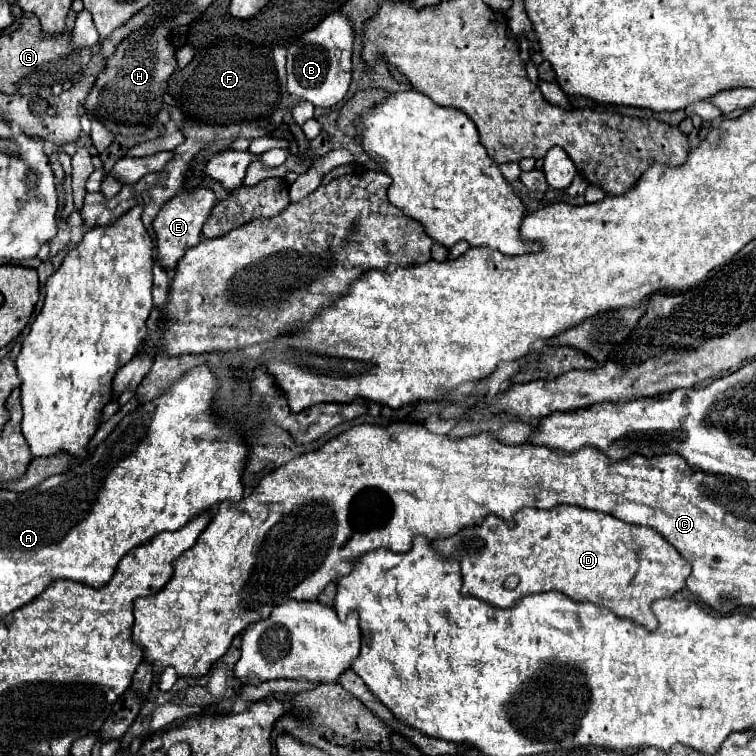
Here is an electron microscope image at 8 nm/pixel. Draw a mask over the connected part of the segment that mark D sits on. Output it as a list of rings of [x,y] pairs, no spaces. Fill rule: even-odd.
[[[556,505],[548,511],[544,509],[520,509],[512,515],[514,525],[508,521],[488,517],[480,527],[460,531],[448,539],[436,541],[434,547],[454,557],[458,555],[462,561],[462,577],[464,577],[464,595],[474,595],[482,601],[510,607],[526,593],[542,593],[542,591],[562,591],[574,601],[592,601],[604,609],[614,611],[620,617],[628,617],[648,631],[654,631],[658,625],[656,615],[650,605],[658,599],[672,597],[674,593],[686,587],[686,579],[690,575],[690,563],[652,527],[630,525],[614,519],[608,513],[598,513],[590,509],[582,509],[578,505]],[[510,575],[520,577],[520,585],[516,589],[506,589],[504,581]]]

